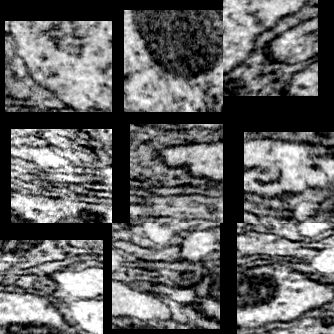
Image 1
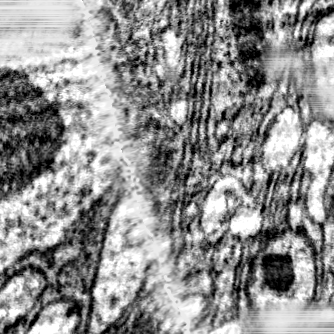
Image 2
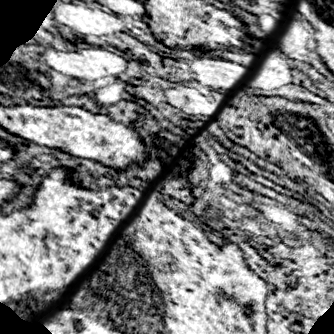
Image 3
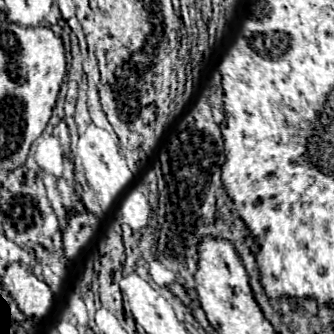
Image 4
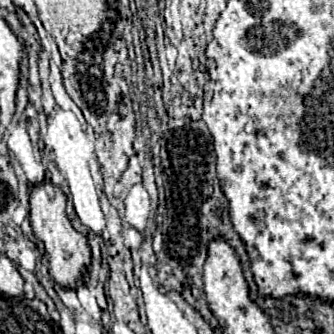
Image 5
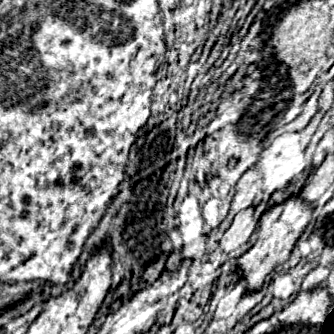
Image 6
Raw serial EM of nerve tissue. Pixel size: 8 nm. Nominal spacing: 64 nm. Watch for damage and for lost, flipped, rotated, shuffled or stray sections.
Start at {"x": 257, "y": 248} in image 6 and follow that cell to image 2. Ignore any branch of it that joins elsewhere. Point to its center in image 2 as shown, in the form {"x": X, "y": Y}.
{"x": 283, "y": 279}

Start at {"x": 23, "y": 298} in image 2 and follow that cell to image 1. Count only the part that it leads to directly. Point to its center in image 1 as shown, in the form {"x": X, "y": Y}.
{"x": 302, "y": 43}

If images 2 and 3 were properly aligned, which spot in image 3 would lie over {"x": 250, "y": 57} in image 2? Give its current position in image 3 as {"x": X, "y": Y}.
{"x": 305, "y": 138}

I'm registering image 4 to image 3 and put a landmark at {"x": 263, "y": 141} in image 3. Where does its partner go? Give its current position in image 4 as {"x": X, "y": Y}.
{"x": 155, "y": 106}

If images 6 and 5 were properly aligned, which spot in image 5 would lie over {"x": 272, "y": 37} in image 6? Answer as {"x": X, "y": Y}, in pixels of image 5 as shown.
{"x": 106, "y": 12}

